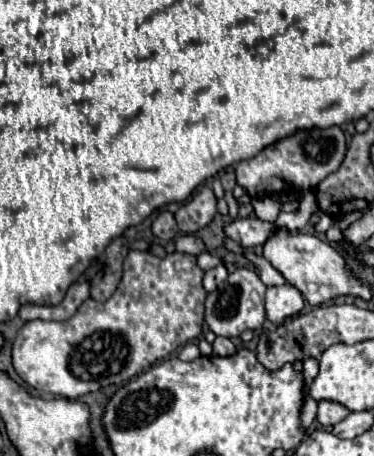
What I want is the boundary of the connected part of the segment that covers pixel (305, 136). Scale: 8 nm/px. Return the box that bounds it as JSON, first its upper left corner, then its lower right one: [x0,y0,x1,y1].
[235,126,345,198]

